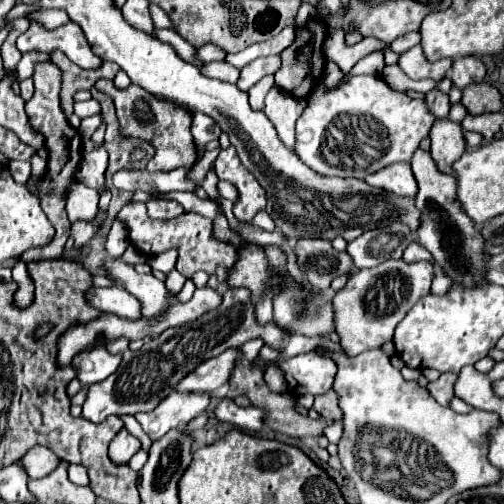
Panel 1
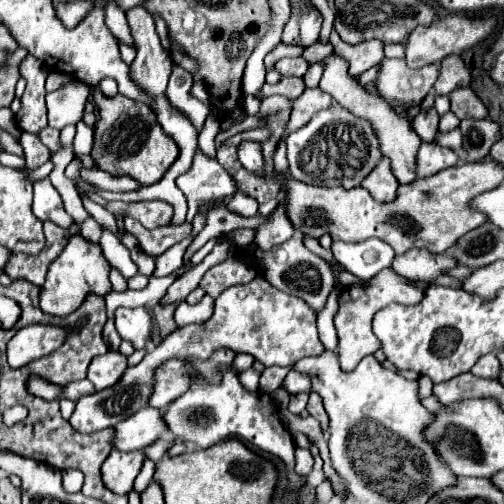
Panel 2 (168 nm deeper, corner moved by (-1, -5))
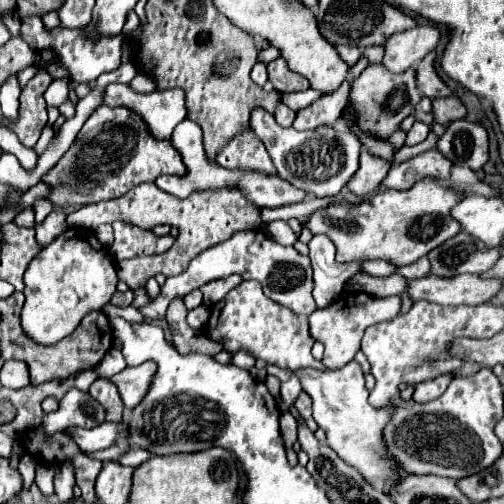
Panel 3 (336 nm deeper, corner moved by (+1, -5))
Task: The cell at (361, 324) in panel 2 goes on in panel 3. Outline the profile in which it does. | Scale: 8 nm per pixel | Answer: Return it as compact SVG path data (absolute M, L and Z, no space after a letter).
M348 292L348 294L342 294L338 300L334 300L328 308L316 310L314 314L310 314L310 334L326 346L326 352L322 358L324 366L330 370L338 370L346 366L360 350L360 340L364 336L364 330L370 324L378 324L382 320L394 318L400 312L400 308L402 308L400 296L376 298L366 292Z

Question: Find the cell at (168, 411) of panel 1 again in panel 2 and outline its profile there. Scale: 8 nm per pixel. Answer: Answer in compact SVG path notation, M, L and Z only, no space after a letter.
M142 408L136 414L132 414L128 420L116 424L112 448L120 452L142 450L166 432L168 430L164 428L164 424L160 424L160 410Z

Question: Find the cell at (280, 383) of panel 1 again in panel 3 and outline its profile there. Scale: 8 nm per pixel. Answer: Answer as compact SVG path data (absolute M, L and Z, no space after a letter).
M256 360L255 366L258 369L265 369L267 375L278 376L280 380L288 380L290 376L296 376L300 380L304 392L312 398L314 420L326 432L328 446L338 454L340 460L356 468L368 484L382 486L382 492L390 496L390 484L394 484L394 480L400 480L402 476L408 476L408 472L398 468L398 464L392 464L390 454L386 454L386 444L382 444L382 430L390 422L390 416L394 416L394 404L374 408L368 402L364 372L356 360L352 360L340 370L302 368L298 372L290 372L262 360Z

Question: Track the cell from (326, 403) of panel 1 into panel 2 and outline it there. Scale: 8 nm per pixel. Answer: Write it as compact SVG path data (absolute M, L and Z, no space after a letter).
M310 392L310 400L308 400L306 410L310 412L310 416L314 416L320 422L322 430L328 430L328 416L326 416L322 400L320 400L320 396L316 396L316 392Z

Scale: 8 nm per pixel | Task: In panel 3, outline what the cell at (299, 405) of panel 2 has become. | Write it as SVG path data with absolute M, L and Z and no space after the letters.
M290 378L288 382L282 382L282 388L280 388L280 410L288 412L294 406L294 400L296 400L296 396L300 392L302 392L302 386L298 384L296 378Z

